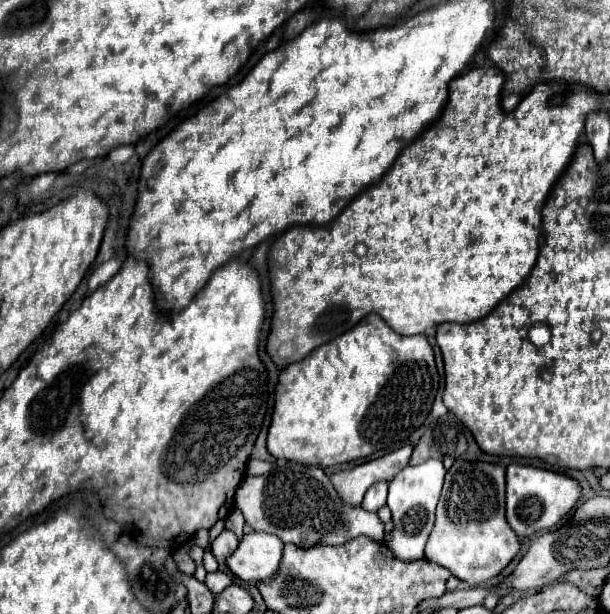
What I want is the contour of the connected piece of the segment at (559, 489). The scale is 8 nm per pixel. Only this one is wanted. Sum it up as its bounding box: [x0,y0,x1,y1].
[506,465,580,539]

